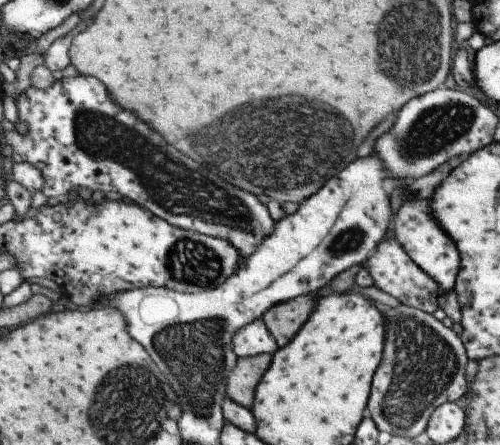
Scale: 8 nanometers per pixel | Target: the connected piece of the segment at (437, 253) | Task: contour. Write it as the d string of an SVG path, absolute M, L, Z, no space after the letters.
M407 201L397 209L397 217L393 223L394 239L404 248L417 264L421 271L424 271L438 286L449 291L454 287L455 278L458 275L460 257L458 249L451 238L439 229L436 223L431 221L427 201Z

